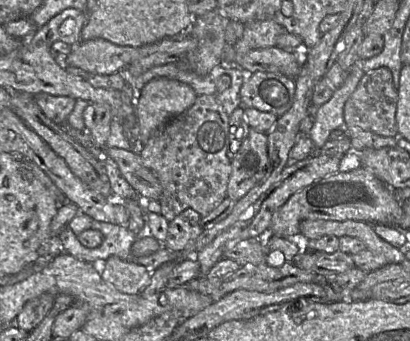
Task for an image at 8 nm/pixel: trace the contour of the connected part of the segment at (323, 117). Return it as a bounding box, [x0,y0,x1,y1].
[307,59,364,151]

